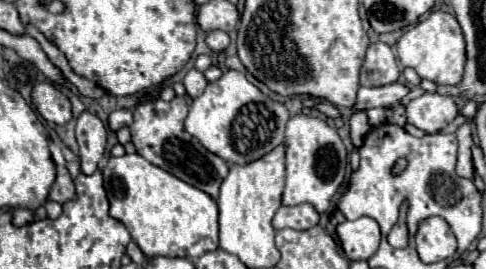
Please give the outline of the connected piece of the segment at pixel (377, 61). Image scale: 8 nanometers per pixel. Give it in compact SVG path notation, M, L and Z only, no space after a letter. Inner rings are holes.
M375 42L369 46L363 68L361 86L385 86L399 78L399 66L393 50L385 42Z

